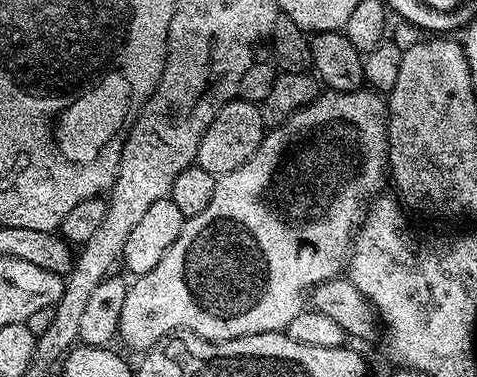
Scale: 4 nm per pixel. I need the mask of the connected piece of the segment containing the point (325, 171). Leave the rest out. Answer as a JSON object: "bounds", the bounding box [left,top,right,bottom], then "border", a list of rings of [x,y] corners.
{"bounds":[119,89,388,353],"border":[[[371,89],[328,90],[326,93],[320,94],[319,98],[313,100],[308,107],[303,107],[283,120],[282,123],[272,126],[264,134],[261,145],[255,150],[253,157],[249,157],[249,161],[245,165],[241,165],[233,173],[218,176],[209,205],[205,205],[205,209],[201,209],[201,213],[197,213],[197,217],[184,219],[183,228],[177,241],[173,241],[173,245],[169,245],[169,253],[165,253],[165,257],[161,257],[161,261],[157,261],[154,269],[149,269],[149,273],[138,276],[134,280],[135,283],[132,282],[128,286],[125,305],[121,308],[121,325],[119,326],[121,343],[139,351],[138,353],[146,353],[156,343],[160,343],[162,339],[176,333],[200,335],[202,339],[212,339],[214,343],[220,343],[237,337],[249,337],[257,333],[286,332],[289,321],[293,321],[293,317],[297,317],[297,313],[304,311],[307,292],[320,283],[338,279],[344,274],[355,232],[363,223],[363,217],[371,205],[371,200],[384,190],[383,179],[385,183],[388,171],[387,104],[384,96]]]}

